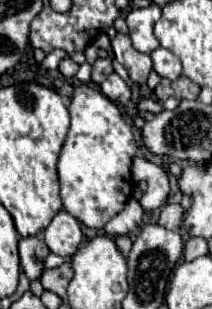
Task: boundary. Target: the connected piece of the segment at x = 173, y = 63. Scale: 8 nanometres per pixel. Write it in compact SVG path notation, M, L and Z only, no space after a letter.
M158 47L150 57L154 61L154 71L160 77L166 77L166 79L174 81L174 79L178 79L182 75L182 63L180 63L180 59L176 55L172 55L168 49Z

